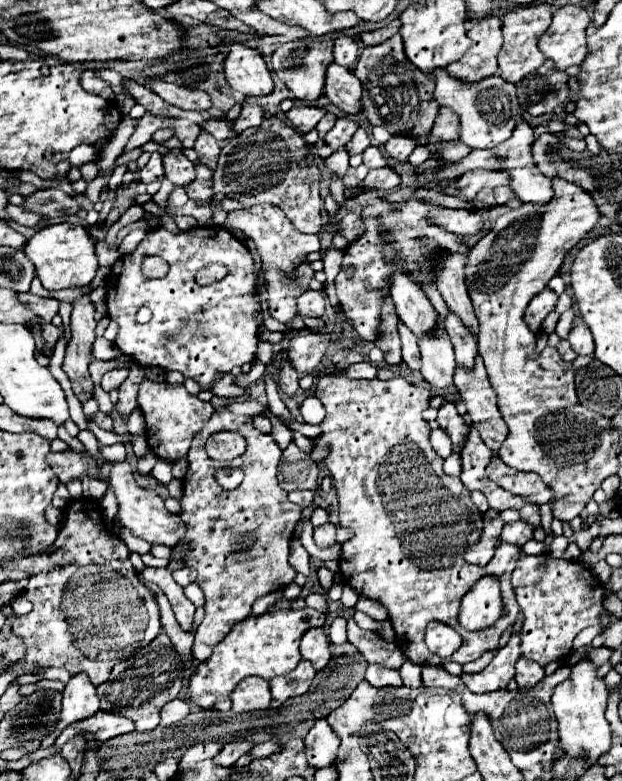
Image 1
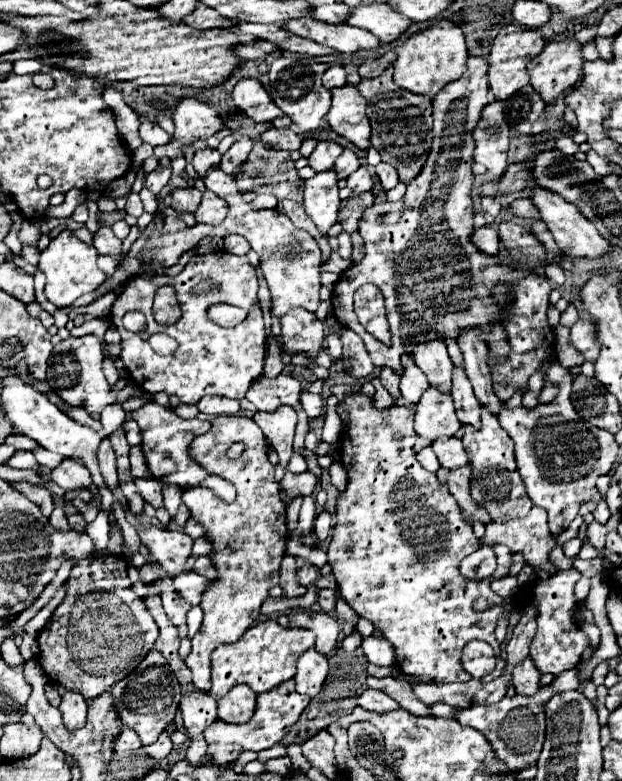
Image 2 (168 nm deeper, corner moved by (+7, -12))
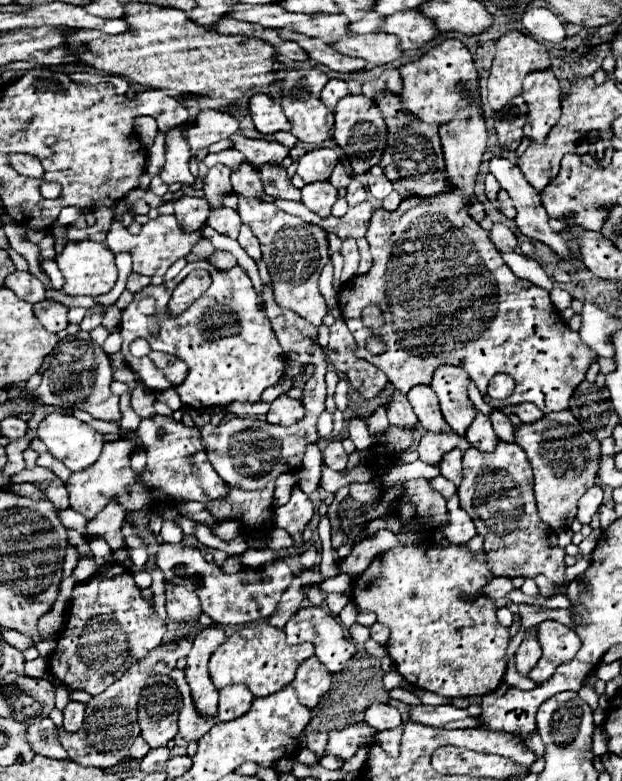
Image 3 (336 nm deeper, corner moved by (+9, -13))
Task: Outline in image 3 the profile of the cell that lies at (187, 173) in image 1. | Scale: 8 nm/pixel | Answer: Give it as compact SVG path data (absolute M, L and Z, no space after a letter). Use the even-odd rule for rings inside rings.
M183 196L173 202L175 204L175 216L181 224L183 232L195 232L199 230L205 220L209 218L209 204L205 198L191 198Z

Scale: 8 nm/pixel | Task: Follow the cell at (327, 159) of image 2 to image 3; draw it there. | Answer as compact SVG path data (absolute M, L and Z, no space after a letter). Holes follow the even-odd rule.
M317 148L307 152L297 166L297 174L303 178L305 184L311 182L321 182L321 180L329 180L335 164L339 162L335 150L331 148Z

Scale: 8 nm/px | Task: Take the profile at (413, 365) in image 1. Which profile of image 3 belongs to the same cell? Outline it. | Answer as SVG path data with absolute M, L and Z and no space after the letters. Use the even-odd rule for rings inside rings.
M415 386L407 400L413 406L413 412L417 414L421 426L429 432L449 432L449 424L445 424L445 418L441 416L437 394L429 386Z

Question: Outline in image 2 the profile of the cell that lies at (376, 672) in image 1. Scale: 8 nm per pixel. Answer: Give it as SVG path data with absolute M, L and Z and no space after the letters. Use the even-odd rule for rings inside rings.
M365 689L359 697L357 697L357 703L363 707L363 709L369 709L369 711L377 711L377 713L385 713L385 711L393 711L397 709L399 705L383 691L377 691L377 689Z

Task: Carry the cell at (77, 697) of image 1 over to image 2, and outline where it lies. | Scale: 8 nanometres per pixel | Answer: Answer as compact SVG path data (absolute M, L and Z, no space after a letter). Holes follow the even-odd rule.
M67 691L63 695L59 711L63 713L63 723L67 729L79 729L85 725L87 703L83 695L77 695L77 691Z

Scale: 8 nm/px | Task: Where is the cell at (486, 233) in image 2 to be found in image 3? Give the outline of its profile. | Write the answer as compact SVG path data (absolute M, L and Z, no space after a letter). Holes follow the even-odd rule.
M507 252L507 254L503 254L503 258L505 258L505 264L513 270L515 276L525 278L525 280L545 288L547 292L551 292L553 282L549 280L549 276L545 274L545 270L541 268L539 262L535 262L533 258L527 258L523 254L517 254L517 252Z

